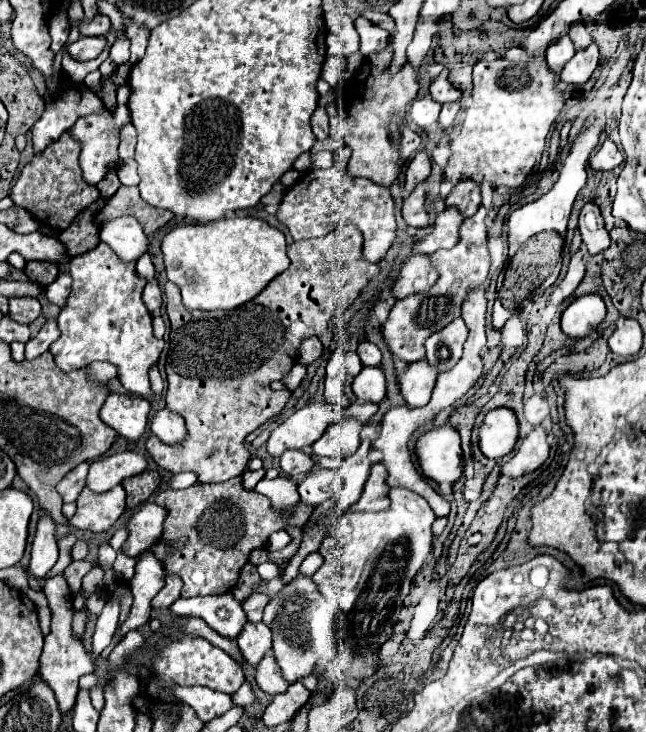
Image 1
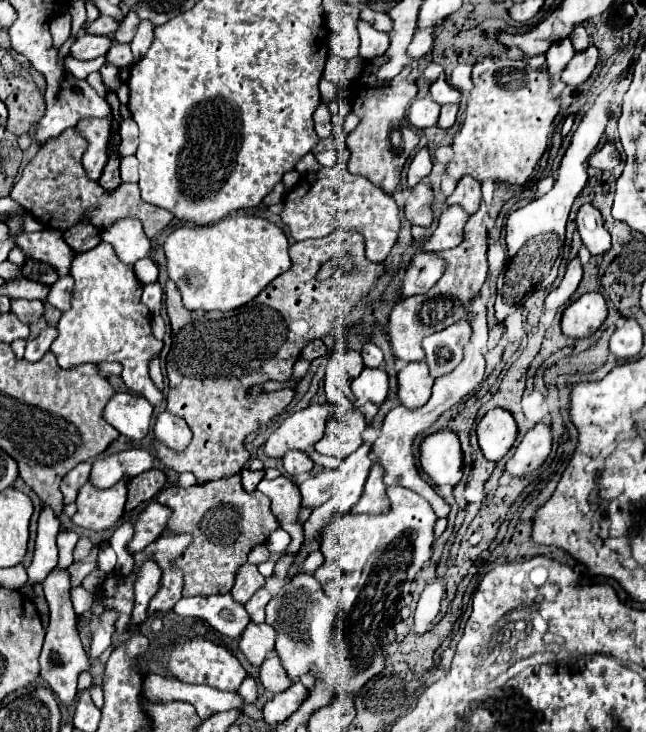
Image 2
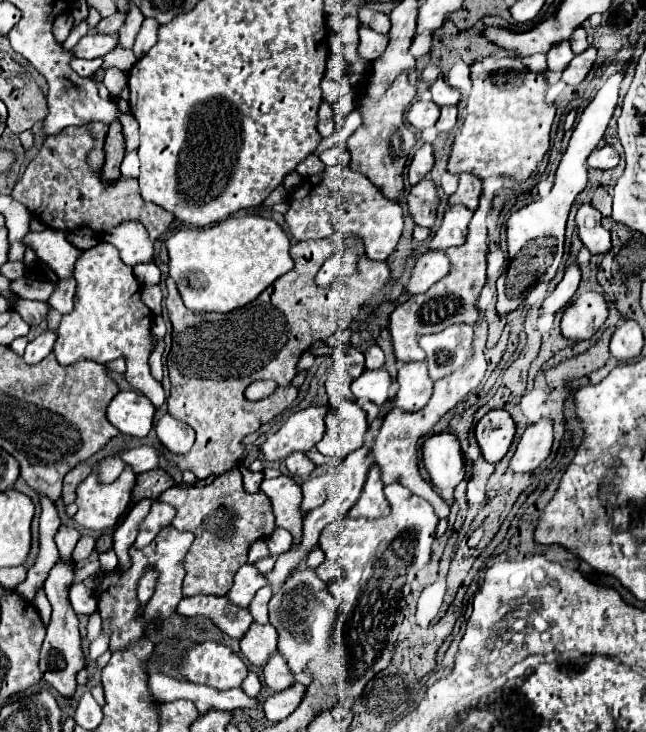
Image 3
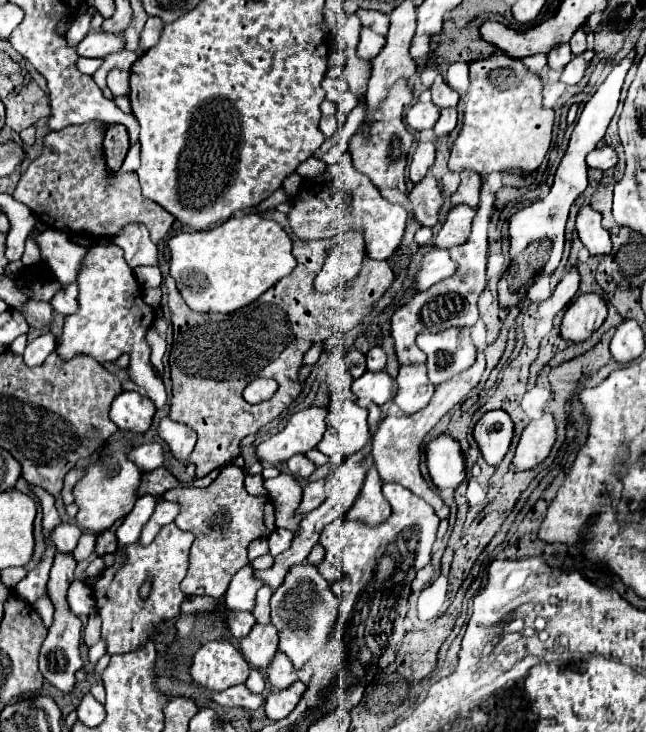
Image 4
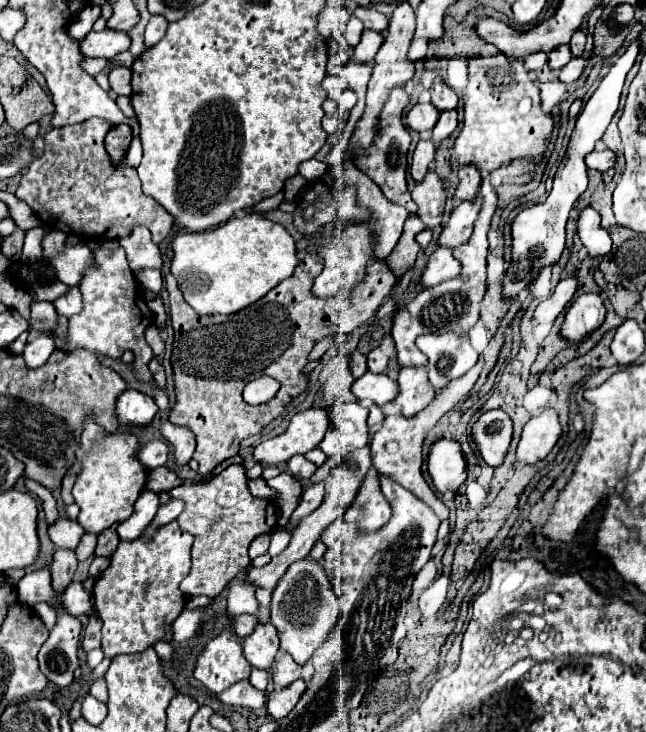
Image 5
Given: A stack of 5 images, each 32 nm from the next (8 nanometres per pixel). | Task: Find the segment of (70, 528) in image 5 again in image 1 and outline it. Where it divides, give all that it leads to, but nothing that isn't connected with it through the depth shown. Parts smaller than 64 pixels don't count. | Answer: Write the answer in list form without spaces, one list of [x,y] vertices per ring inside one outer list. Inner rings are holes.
[[[68,534],[68,536],[64,536],[64,538],[60,538],[60,540],[58,540],[60,558],[58,558],[58,562],[54,564],[54,568],[52,568],[52,570],[50,570],[50,572],[40,580],[41,591],[43,591],[44,582],[48,578],[56,576],[58,572],[64,572],[64,570],[66,570],[66,566],[72,562],[72,548],[74,548],[74,544],[76,544],[76,534]]]

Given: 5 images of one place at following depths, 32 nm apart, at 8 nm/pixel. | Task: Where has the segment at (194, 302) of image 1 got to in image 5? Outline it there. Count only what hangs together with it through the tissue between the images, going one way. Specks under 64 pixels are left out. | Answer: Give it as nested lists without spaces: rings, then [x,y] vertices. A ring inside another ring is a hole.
[[[246,214],[244,218],[230,218],[226,224],[204,230],[204,232],[188,232],[178,234],[172,242],[174,258],[172,258],[172,276],[178,280],[180,292],[184,294],[184,300],[200,314],[200,316],[212,316],[212,314],[234,314],[242,308],[248,308],[250,304],[258,302],[266,292],[276,288],[282,280],[290,278],[300,264],[298,250],[294,238],[288,234],[288,230],[272,222],[260,214]]]

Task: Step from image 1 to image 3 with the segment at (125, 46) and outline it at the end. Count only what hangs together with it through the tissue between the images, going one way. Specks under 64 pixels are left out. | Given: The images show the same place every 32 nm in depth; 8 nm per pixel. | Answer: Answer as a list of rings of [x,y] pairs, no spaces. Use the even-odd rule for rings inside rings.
[[[122,46],[116,47],[112,52],[109,52],[103,57],[103,64],[100,70],[96,72],[96,82],[102,84],[102,80],[104,80],[104,70],[106,70],[106,68],[131,69],[136,61],[137,59],[131,49]]]

